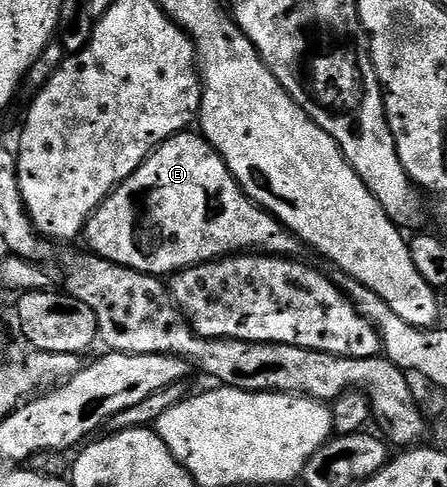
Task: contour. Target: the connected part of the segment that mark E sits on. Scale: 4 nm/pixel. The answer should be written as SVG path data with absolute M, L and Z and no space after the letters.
M193 129L181 131L175 137L171 137L167 141L163 141L152 151L147 158L139 165L139 169L135 169L135 173L131 173L131 177L127 177L127 181L123 181L109 194L95 209L95 213L87 222L85 222L85 230L83 232L83 240L90 252L99 257L103 257L112 263L123 265L132 271L142 271L148 275L158 277L172 277L179 271L186 271L188 267L195 267L199 263L210 263L216 259L223 259L231 255L239 255L242 253L260 253L262 255L275 255L279 259L296 260L301 254L306 254L307 248L293 232L287 230L285 226L275 218L271 212L265 211L255 202L252 197L235 181L235 177L231 173L231 169L227 169L227 165L223 161L223 157L219 157L219 153L209 142L205 136Z

